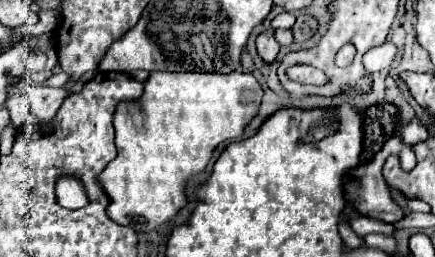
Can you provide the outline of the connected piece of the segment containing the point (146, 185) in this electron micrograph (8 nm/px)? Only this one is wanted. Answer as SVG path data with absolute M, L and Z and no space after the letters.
M156 71L144 83L144 91L136 101L122 101L114 111L118 157L100 173L100 187L108 193L108 217L120 225L130 225L130 215L144 217L162 225L176 217L186 205L186 179L204 171L212 151L222 143L244 133L246 125L258 111L262 89L252 73L196 73L196 71Z

